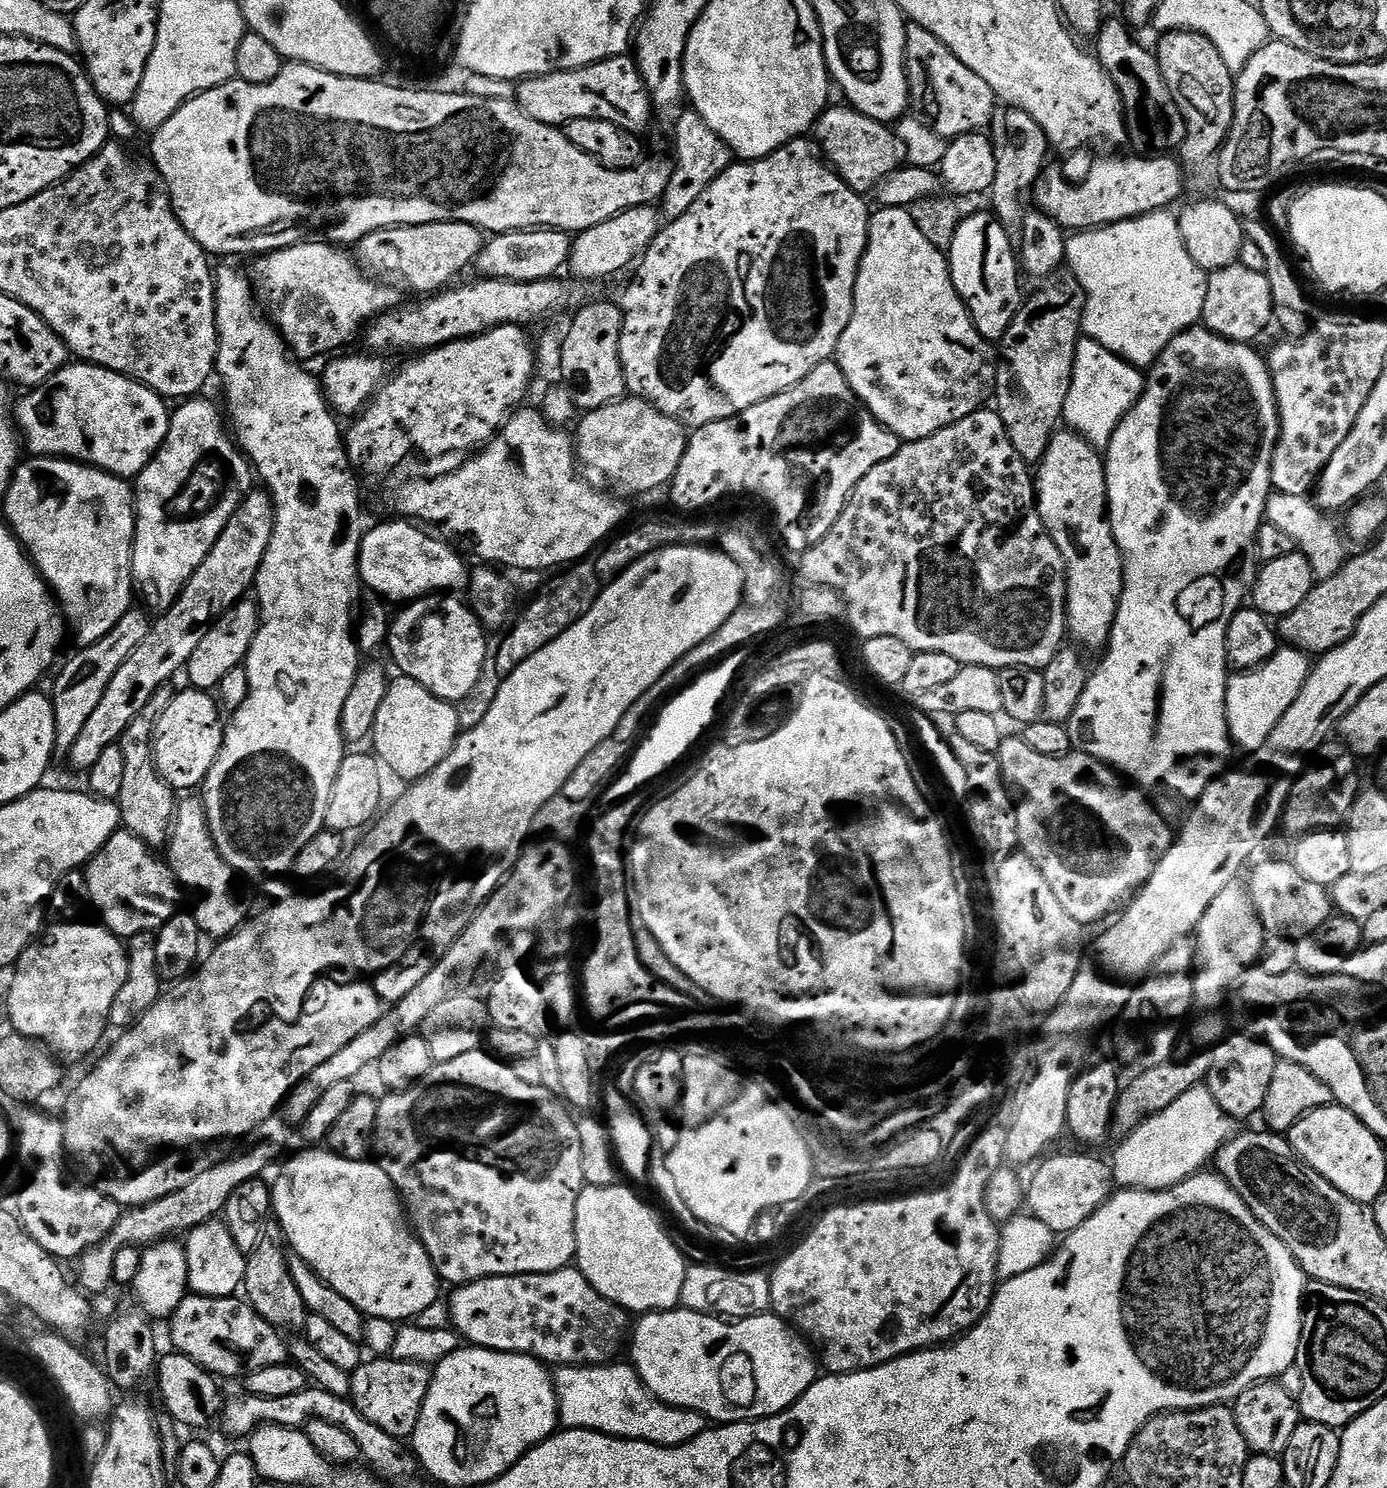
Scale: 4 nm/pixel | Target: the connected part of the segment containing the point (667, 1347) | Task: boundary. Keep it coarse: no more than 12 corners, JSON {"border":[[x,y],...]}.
{"border":[[680,1306],[630,1332],[663,1404],[717,1425],[784,1412],[818,1378],[775,1314]]}

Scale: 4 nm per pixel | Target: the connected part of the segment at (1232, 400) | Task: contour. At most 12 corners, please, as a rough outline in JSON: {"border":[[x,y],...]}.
{"border":[[1195,326],[1104,456],[1124,589],[1073,749],[1195,802],[1229,767],[1268,361]]}

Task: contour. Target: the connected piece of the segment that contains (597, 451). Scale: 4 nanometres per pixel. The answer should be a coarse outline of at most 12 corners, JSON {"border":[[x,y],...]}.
{"border":[[633,396],[585,413],[579,463],[628,492],[665,487],[685,425]]}

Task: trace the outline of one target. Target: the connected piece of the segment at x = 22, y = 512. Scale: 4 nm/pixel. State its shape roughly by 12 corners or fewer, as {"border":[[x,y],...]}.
{"border":[[28,458],[3,519],[80,648],[134,606],[129,481]]}

